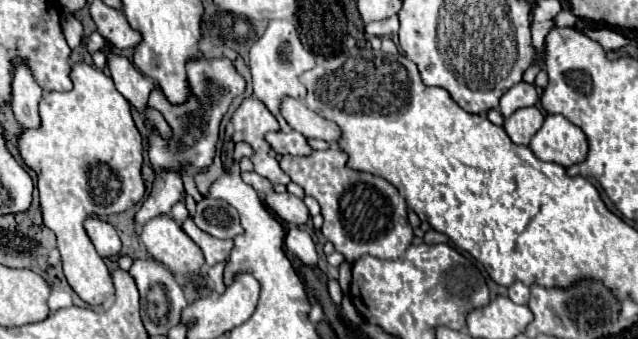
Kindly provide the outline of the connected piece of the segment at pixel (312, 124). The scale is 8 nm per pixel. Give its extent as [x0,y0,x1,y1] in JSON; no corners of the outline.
[280,97,342,147]

